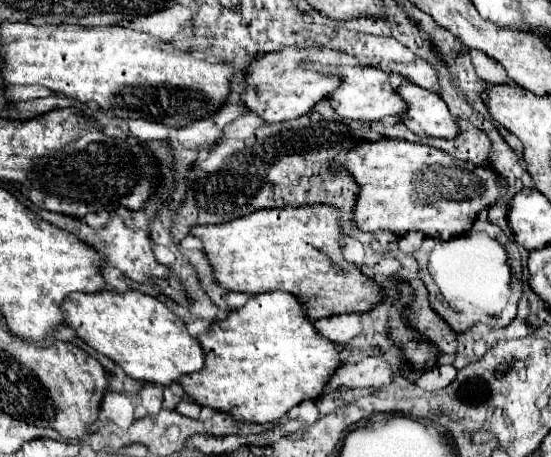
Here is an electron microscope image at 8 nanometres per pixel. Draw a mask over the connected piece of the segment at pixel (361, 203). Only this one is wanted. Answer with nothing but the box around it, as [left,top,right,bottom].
[340,140,508,240]

